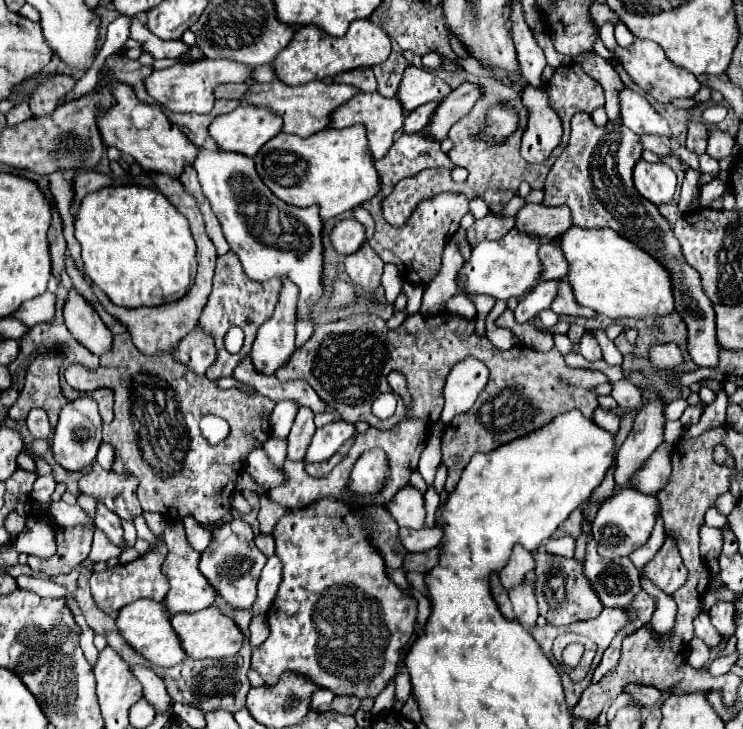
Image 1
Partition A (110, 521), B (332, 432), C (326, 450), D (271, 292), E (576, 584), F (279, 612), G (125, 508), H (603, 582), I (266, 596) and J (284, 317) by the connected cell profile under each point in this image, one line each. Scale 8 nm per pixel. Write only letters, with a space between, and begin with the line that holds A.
A
B C
D
E
F
G
H
I
J

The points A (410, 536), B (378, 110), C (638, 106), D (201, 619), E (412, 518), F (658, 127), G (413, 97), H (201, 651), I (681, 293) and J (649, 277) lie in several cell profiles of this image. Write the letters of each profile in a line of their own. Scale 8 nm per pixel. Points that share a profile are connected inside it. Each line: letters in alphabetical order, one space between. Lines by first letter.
A
B
C F
D H
E
G
I
J

